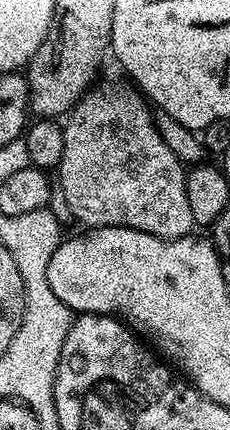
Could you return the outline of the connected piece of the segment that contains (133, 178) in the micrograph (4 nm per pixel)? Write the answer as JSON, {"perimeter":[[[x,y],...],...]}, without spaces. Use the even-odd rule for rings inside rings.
{"perimeter":[[[120,83],[97,86],[89,90],[67,116],[68,123],[63,124],[64,148],[58,168],[58,190],[72,210],[73,220],[81,219],[85,228],[129,227],[159,239],[182,239],[194,231],[194,213],[190,213],[190,200],[186,197],[186,167],[163,141],[153,112],[148,112],[145,96],[135,86],[127,86]]]}

